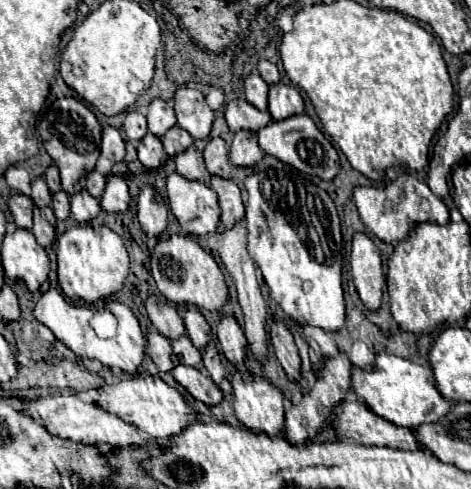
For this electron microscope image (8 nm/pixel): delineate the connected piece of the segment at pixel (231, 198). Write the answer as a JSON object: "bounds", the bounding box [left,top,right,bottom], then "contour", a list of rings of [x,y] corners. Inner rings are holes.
{"bounds":[210,177,244,231],"contour":[[[212,177],[210,187],[216,191],[218,203],[220,203],[220,209],[222,209],[220,231],[232,229],[238,221],[244,219],[244,203],[242,203],[240,189],[236,187],[234,181],[228,181],[228,179],[222,179],[222,177]]]}

